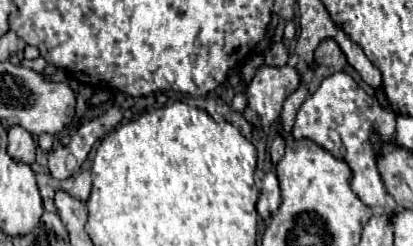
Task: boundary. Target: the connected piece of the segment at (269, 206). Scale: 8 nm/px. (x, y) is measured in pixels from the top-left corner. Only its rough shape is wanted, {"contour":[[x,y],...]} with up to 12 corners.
{"contour":[[274,171],[262,177],[258,217],[268,221],[278,209],[280,185]]}

